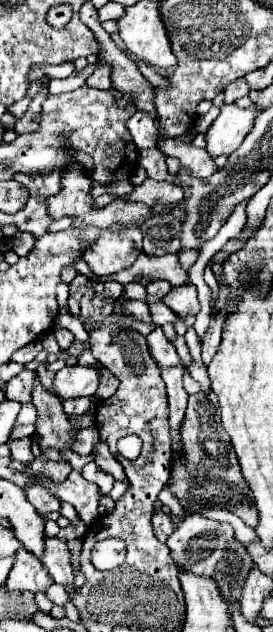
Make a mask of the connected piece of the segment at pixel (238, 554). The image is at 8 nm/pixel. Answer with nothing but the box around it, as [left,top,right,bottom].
[213,539,253,615]

